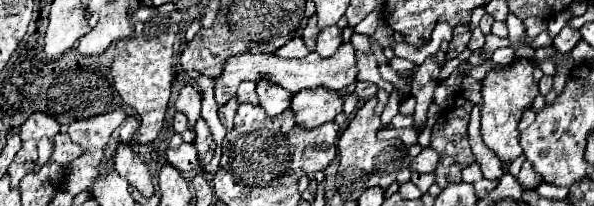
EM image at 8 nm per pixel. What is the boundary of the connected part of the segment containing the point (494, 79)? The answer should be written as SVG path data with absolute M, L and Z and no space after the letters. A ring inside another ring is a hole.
M522 59L516 61L516 65L506 67L506 69L496 69L490 71L488 77L482 81L482 137L484 143L498 155L498 159L512 161L522 153L520 147L520 131L518 131L518 121L522 117L522 111L534 101L538 95L538 85L532 79L532 63Z

